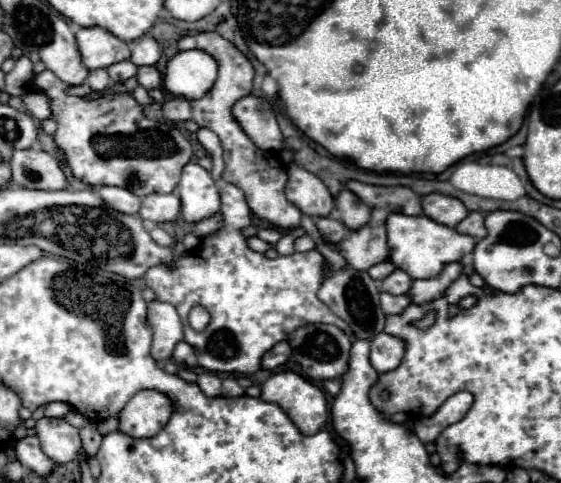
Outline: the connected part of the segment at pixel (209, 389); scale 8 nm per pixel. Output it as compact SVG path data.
M200 373L198 375L198 387L202 389L204 395L218 397L220 395L220 387L222 387L222 379L216 373Z

